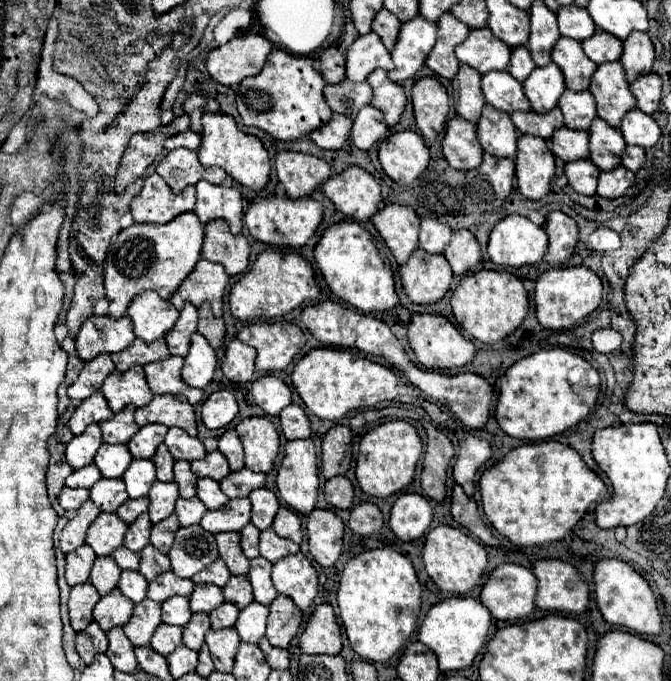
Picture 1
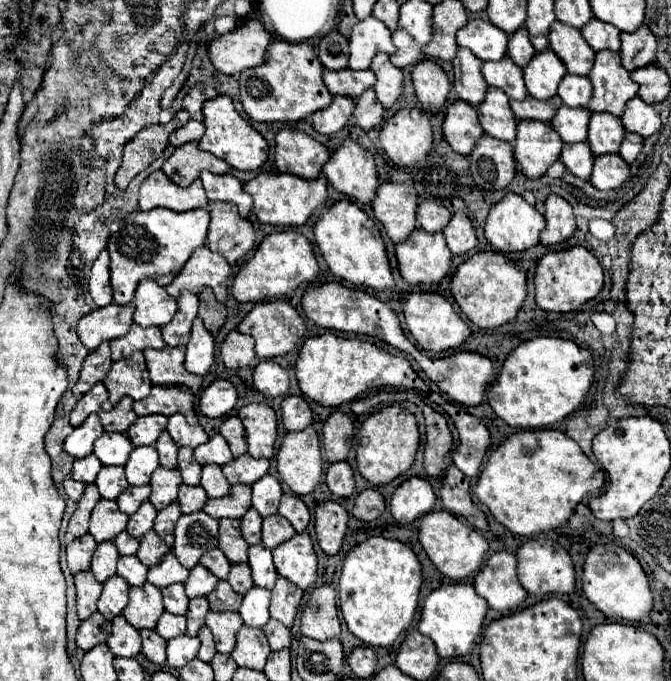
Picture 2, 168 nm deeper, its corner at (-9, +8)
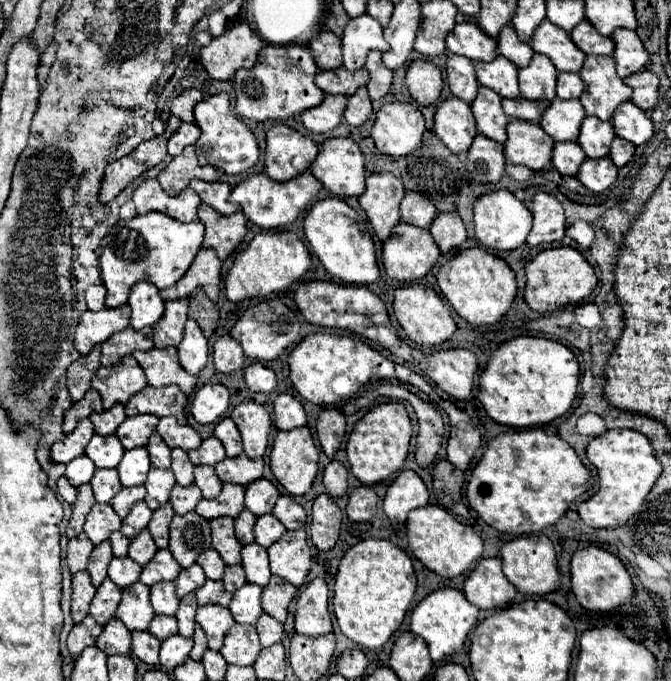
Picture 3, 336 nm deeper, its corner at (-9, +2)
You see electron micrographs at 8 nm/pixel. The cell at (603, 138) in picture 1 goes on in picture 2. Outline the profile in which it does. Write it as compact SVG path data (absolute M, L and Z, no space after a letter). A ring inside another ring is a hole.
M592 113L588 127L588 143L594 155L610 155L620 151L620 141L624 139L624 125L612 113Z

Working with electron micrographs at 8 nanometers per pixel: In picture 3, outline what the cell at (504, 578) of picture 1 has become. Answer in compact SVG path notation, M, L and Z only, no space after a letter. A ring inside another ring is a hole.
M498 557L480 559L474 571L464 581L466 599L478 609L504 609L512 603L516 587L502 573Z

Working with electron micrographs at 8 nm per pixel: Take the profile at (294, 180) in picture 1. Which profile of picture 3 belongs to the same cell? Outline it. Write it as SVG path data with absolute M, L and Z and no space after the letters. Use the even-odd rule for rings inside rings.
M274 125L266 131L264 171L270 179L288 181L304 173L306 169L310 169L310 163L316 155L316 143L296 129Z

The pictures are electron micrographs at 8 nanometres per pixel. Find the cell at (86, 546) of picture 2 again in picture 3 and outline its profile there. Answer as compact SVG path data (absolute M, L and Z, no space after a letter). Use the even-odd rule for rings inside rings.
M80 533L78 537L74 537L70 543L68 543L68 551L66 551L66 565L70 569L70 573L78 573L78 571L84 571L86 565L88 565L88 557L92 553L94 545L92 541Z

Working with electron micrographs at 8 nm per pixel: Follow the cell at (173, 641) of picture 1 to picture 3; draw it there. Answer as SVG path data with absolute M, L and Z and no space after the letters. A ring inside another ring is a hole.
M156 615L156 617L152 619L148 631L162 641L162 639L166 639L166 637L170 637L170 635L176 635L176 633L178 633L178 625L176 625L176 619L174 619L174 617Z

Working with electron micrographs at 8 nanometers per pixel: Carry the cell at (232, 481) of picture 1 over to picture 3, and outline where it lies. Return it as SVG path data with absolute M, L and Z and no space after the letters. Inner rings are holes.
M244 453L238 457L226 457L216 465L216 475L224 483L238 483L238 485L250 485L258 477L262 477L264 461L262 459L248 459Z

